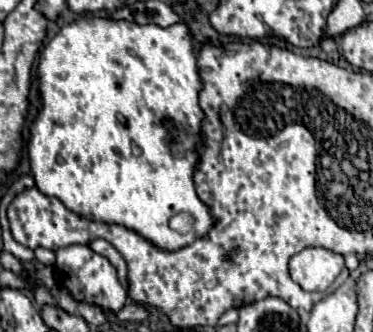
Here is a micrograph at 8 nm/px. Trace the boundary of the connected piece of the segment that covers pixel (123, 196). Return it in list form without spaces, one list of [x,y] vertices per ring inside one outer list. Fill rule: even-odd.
[[[93,16],[93,18],[75,20],[73,24],[61,28],[43,48],[43,52],[39,56],[39,82],[41,82],[43,110],[39,112],[39,116],[35,118],[35,122],[31,126],[31,140],[29,140],[31,174],[35,178],[35,186],[39,188],[39,192],[59,198],[69,210],[73,210],[85,218],[125,226],[125,228],[141,234],[145,240],[149,240],[157,248],[169,250],[169,252],[193,244],[197,238],[205,236],[213,228],[215,218],[211,216],[209,208],[197,198],[195,186],[193,186],[193,172],[195,172],[195,164],[199,160],[197,144],[201,144],[201,120],[205,118],[205,114],[199,108],[199,90],[203,88],[203,82],[199,76],[199,68],[197,68],[197,50],[195,50],[193,36],[191,36],[191,30],[187,28],[187,24],[177,22],[167,28],[161,28],[157,24],[141,26],[141,24],[127,22],[127,20],[111,20],[109,16]],[[165,120],[169,120],[173,128],[163,128]],[[173,210],[187,210],[189,214],[195,216],[195,226],[191,228],[189,234],[177,234],[169,228],[167,222],[169,222],[169,216]]]

